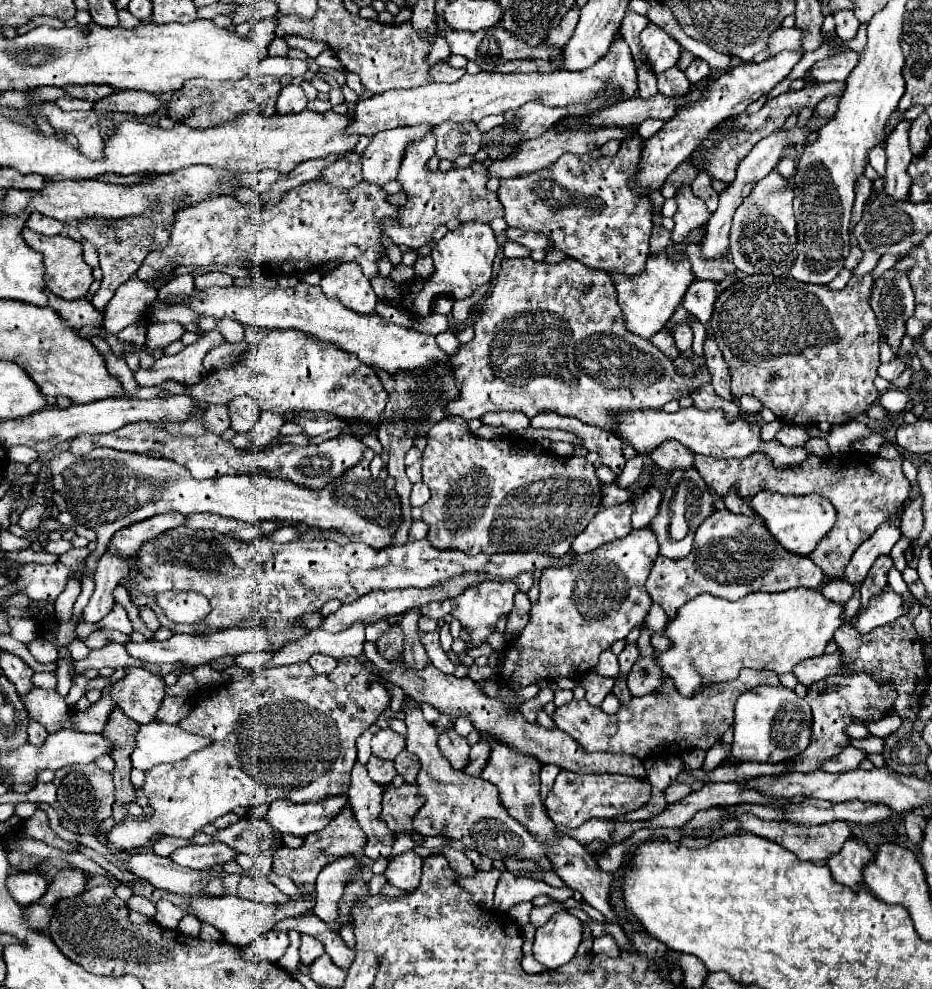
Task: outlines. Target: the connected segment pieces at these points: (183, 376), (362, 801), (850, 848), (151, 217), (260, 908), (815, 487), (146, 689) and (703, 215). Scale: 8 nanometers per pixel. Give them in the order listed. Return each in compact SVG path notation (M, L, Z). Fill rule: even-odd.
M217 330L205 332L195 344L185 346L179 354L161 356L149 370L139 368L133 376L139 386L159 386L167 380L175 380L185 386L197 384L197 380L201 380L201 376L205 374L205 368L201 364L203 356L207 354L207 350L221 342L225 342L225 338Z
M355 762L353 766L347 794L349 794L349 806L353 808L355 818L359 820L363 832L367 834L365 856L369 860L379 860L391 854L393 832L389 832L387 824L381 820L383 788L369 778L367 768L359 762Z
M849 838L837 854L827 858L827 866L835 882L857 890L863 884L861 870L869 860L873 860L873 852L859 840Z
M171 204L165 206L152 206L149 214L143 216L133 216L133 218L125 218L117 220L117 222L97 222L97 220L81 220L79 222L79 232L85 236L85 240L89 240L99 254L99 266L103 270L103 280L101 280L101 288L99 292L93 296L93 304L97 310L105 310L105 304L113 298L115 290L127 282L141 266L141 262L145 260L145 256L155 250L165 246L165 240L169 240L167 230L163 230L165 222L171 222L175 216L175 210ZM101 226L111 226L113 232L109 234L101 234L99 228Z
M197 896L197 898L185 898L183 900L185 910L193 916L197 916L201 922L207 922L211 926L215 926L217 930L223 932L225 940L229 944L235 946L249 946L253 944L255 938L259 938L261 934L265 934L267 930L273 928L275 922L289 918L289 916L303 916L309 912L309 908L313 908L315 898L313 896L305 896L305 900L295 900L291 898L289 904L285 906L275 906L275 904L259 904L259 902L249 902L245 898L237 898L237 896L221 896L221 898L211 898L211 896Z
M847 454L831 456L827 460L819 460L817 456L813 456L811 460L805 460L799 468L789 470L773 468L773 464L765 456L751 456L745 460L719 460L711 456L695 456L693 466L703 476L707 488L721 498L733 488L743 498L751 498L763 490L771 490L783 496L819 494L827 498L837 510L837 522L835 528L831 528L831 532L809 554L809 558L823 570L823 574L829 580L835 580L837 576L841 578L853 552L879 528L879 524L889 520L891 512L903 512L903 500L911 492L911 482L905 478L901 470L901 460L887 460L881 456Z
M129 668L127 676L113 684L111 696L119 700L117 706L125 716L137 724L149 724L165 696L165 682L143 668Z
M689 186L679 188L675 200L677 200L679 208L677 208L675 216L673 216L675 228L671 232L671 240L675 244L679 244L679 242L687 240L689 232L693 232L695 228L703 228L707 224L707 220L709 220L711 214L709 214L705 202L699 200L697 196L693 196L693 192L691 192Z

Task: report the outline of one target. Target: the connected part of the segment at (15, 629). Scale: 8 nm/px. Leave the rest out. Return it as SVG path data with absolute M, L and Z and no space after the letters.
M9 618L8 622L11 626L11 636L24 644L28 644L39 636L34 619Z

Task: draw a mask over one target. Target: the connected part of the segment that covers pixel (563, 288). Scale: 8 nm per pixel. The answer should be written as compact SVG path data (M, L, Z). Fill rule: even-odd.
M505 258L501 262L501 270L495 278L495 288L489 294L489 298L485 300L483 312L479 316L479 320L475 322L475 338L467 344L461 344L459 350L455 354L449 356L449 360L453 360L453 370L455 370L455 380L457 380L457 388L461 392L459 400L451 402L447 406L447 414L451 416L461 416L463 420L473 420L473 418L481 418L487 412L501 412L501 410L509 410L509 412L523 412L527 418L533 418L541 412L555 412L559 416L573 416L579 418L585 424L591 426L599 426L607 432L613 432L613 424L617 424L615 416L621 412L633 412L633 410L661 410L665 402L669 400L677 400L683 394L689 394L693 388L699 388L705 382L711 382L711 376L707 372L707 368L703 366L693 378L685 378L681 374L675 372L671 360L657 348L653 346L649 340L639 338L631 332L627 332L625 322L623 322L623 314L621 308L617 304L617 290L613 288L613 280L605 270L597 270L597 268L589 268L583 266L579 260L573 258L565 258L559 264L547 264L547 262L535 262L531 258Z

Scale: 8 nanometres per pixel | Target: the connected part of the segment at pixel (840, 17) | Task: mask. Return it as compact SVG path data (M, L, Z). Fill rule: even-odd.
M841 10L841 12L835 12L833 14L835 22L837 22L837 36L841 40L853 40L855 34L857 34L857 28L859 28L859 20L853 16L851 10Z

